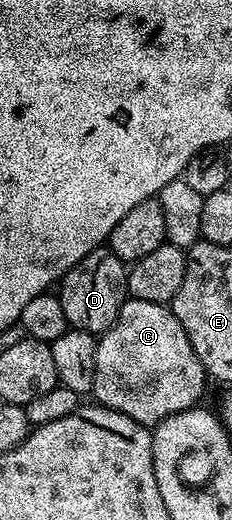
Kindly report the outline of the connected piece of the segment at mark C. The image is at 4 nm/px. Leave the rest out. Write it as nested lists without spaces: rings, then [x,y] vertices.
[[[131,297],[121,307],[115,322],[95,342],[94,400],[106,409],[129,415],[129,419],[142,425],[155,427],[167,417],[196,408],[202,402],[199,400],[202,399],[207,384],[207,372],[193,351],[193,343],[189,343],[189,335],[185,335],[185,327],[181,327],[177,315],[173,315],[167,305],[145,303]]]

